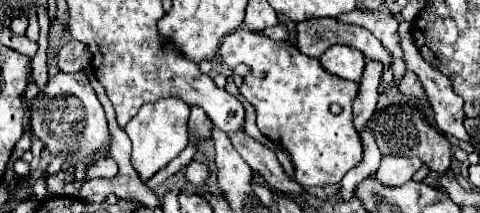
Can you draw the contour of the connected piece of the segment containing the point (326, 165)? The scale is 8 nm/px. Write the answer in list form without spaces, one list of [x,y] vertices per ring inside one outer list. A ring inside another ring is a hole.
[[[237,29],[227,35],[219,53],[223,63],[229,67],[239,63],[249,67],[239,91],[255,107],[257,127],[261,133],[287,149],[295,167],[295,181],[299,185],[321,187],[339,183],[343,175],[363,159],[361,139],[351,115],[351,103],[357,97],[359,83],[331,77],[317,59],[299,53],[293,43],[275,41],[249,29]],[[331,103],[343,107],[341,115],[333,115],[329,111]]]

